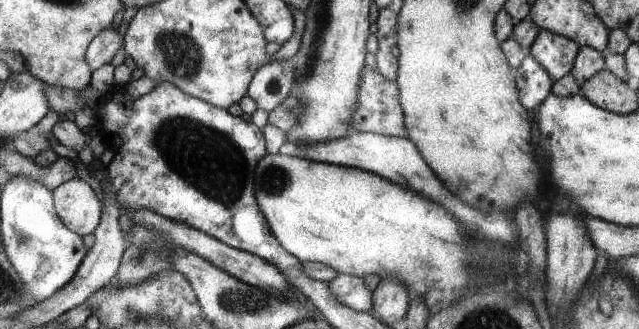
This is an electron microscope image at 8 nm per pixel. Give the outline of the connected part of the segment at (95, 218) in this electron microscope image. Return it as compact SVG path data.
M80 178L70 179L53 190L60 220L81 237L91 235L102 218L102 202Z

